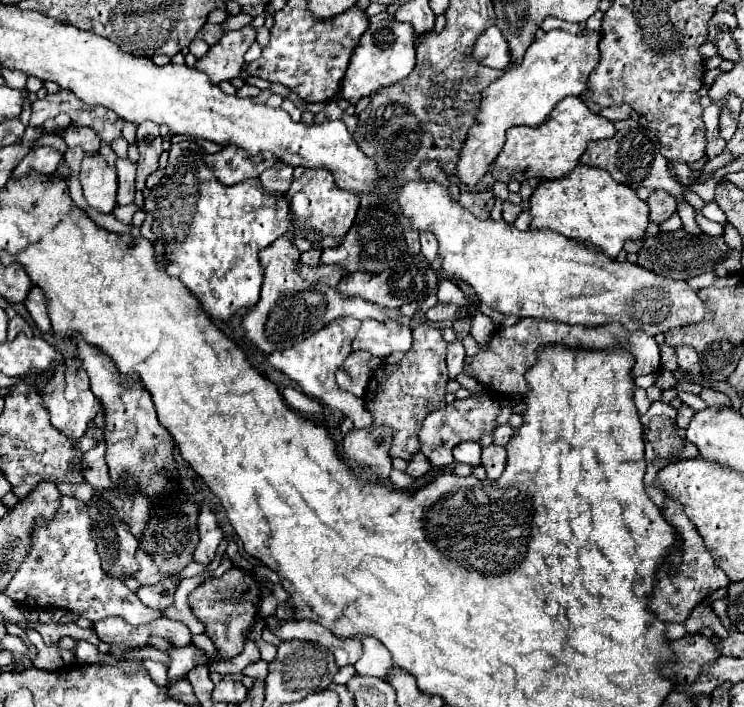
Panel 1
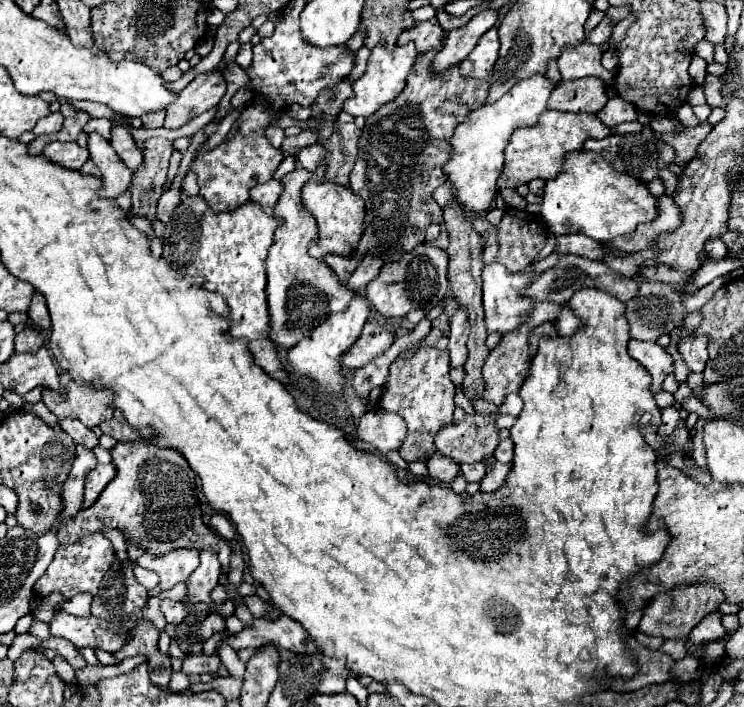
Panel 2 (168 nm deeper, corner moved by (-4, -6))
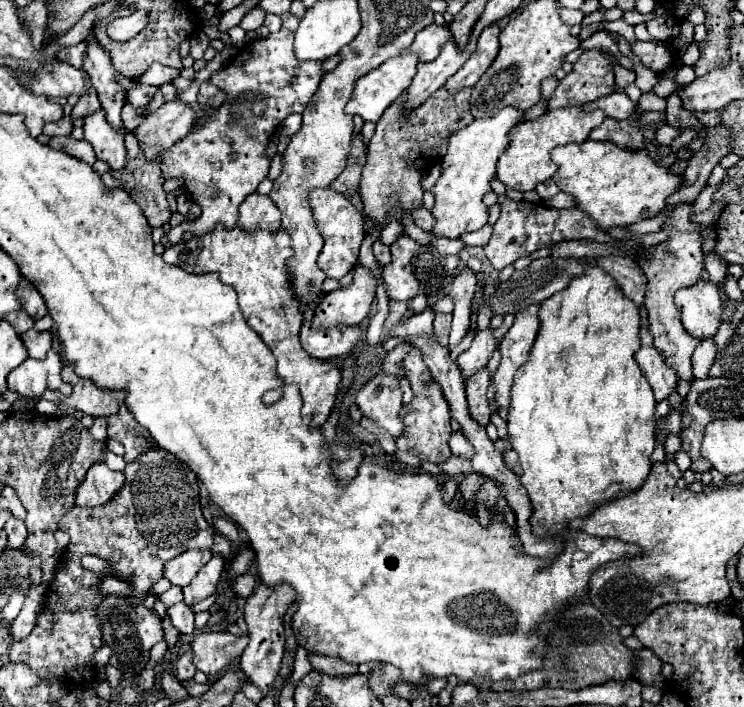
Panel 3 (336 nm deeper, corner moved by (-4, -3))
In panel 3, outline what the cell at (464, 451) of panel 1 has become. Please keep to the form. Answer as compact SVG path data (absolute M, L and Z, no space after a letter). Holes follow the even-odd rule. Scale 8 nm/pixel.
M470 472L470 474L466 474L462 480L460 480L460 486L458 486L458 490L462 492L462 496L464 496L464 500L466 500L466 506L470 508L470 510L474 510L474 504L472 504L472 498L474 498L474 494L476 494L476 490L480 488L480 484L484 484L484 476L480 476L478 472Z

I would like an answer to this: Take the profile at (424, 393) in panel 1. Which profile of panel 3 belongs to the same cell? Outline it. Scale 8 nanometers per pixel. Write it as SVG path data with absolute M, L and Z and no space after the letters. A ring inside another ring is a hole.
M410 346L410 352L404 358L404 372L406 378L410 380L414 398L410 404L402 406L402 420L404 420L404 434L400 438L396 438L396 458L400 462L406 462L410 466L418 466L424 460L430 460L434 464L438 464L440 460L446 460L450 456L450 448L448 448L448 436L452 434L450 428L450 404L444 400L442 388L440 384L434 380L432 372L428 370L428 366L422 360L422 350L416 346Z

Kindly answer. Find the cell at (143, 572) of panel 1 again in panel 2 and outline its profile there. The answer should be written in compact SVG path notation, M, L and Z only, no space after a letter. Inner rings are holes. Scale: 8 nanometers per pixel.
M174 549L162 557L142 555L138 559L138 565L158 573L160 589L164 591L164 589L172 589L176 583L184 583L190 577L190 573L200 563L198 555L200 553L196 549Z

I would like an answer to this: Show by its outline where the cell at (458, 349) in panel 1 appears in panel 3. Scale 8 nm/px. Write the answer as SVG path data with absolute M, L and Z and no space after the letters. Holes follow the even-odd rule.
M464 268L464 272L460 272L454 284L450 286L450 296L454 300L454 312L452 312L454 320L452 320L448 350L454 350L470 328L470 308L472 308L474 290L476 290L476 276L470 268Z

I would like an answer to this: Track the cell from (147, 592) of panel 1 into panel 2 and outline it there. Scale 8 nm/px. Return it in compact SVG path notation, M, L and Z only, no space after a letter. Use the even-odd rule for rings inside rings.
M164 599L160 603L160 609L162 609L166 621L172 623L172 625L182 625L186 621L186 617L188 617L188 611L186 611L186 607L182 603L174 603L174 601Z

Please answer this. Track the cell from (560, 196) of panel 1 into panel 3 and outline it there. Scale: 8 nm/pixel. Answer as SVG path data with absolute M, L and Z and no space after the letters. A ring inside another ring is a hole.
M586 140L582 144L566 144L552 150L552 160L558 164L558 172L554 174L556 186L574 196L574 208L586 212L600 230L608 232L616 226L630 226L640 220L648 220L658 216L666 208L668 196L672 196L680 188L680 176L670 174L668 168L658 166L648 152L624 152L622 148L616 148L616 144L608 142L592 142Z

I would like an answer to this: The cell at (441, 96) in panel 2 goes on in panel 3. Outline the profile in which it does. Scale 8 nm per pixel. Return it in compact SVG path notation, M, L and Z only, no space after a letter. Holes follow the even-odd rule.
M446 88L436 90L424 104L414 110L404 106L406 94L402 94L394 104L386 108L382 118L376 122L376 132L368 142L366 164L360 178L360 198L366 216L376 226L386 226L390 220L404 220L404 214L412 214L422 206L422 176L426 158L440 158L446 152L446 144L452 132L468 126L474 116L470 112L472 88L460 92L450 92Z

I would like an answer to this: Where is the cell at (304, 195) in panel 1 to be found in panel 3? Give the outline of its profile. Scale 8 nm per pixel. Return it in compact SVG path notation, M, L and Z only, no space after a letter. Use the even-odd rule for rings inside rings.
M314 188L310 192L310 208L324 236L324 248L318 256L318 268L328 278L340 280L358 262L358 250L364 240L364 216L356 210L356 206L344 194L332 188Z

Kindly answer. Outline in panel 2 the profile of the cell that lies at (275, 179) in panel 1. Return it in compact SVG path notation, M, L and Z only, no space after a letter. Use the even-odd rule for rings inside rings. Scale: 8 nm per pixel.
M268 181L268 183L262 183L262 185L256 185L252 187L250 191L250 201L252 203L258 203L266 215L272 215L274 213L274 205L278 201L282 193L282 183L280 181Z

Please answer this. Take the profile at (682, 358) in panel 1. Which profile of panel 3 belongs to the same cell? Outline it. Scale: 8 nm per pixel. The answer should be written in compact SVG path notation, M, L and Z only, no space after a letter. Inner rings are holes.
M700 280L700 284L680 288L676 292L676 304L682 308L682 324L686 332L698 340L708 340L720 326L720 292L712 282Z

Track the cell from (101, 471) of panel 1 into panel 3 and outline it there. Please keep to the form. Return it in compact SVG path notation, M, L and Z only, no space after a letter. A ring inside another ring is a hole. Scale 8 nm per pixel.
M92 464L86 478L76 490L78 506L100 506L106 504L124 484L124 474L110 470L106 464Z

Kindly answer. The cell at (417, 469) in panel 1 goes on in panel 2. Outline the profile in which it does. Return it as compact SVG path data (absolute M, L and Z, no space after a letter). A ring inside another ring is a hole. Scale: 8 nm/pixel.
M434 453L428 459L428 471L430 471L432 479L442 481L442 483L450 483L460 473L460 465L456 465L456 461L448 459L446 455Z

